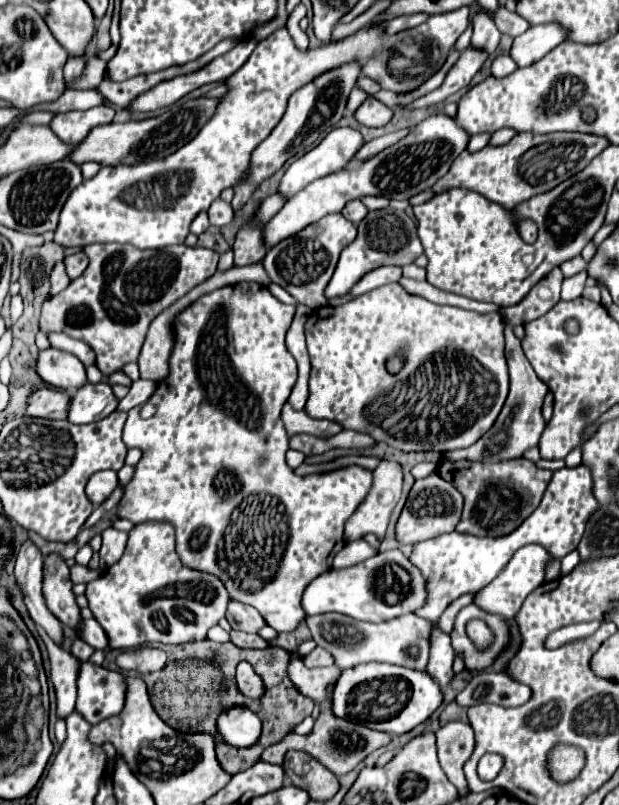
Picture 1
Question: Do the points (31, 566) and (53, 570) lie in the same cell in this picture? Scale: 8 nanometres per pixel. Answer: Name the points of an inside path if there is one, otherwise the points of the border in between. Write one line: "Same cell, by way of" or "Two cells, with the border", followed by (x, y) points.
Two cells, with the border (44, 554), (42, 596), (48, 610), (61, 623)

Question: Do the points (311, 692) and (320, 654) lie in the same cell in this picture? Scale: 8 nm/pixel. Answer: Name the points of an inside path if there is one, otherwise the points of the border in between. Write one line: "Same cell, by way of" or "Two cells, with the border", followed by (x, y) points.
Two cells, with the border (303, 658), (303, 663), (306, 665), (306, 668), (312, 669), (319, 667), (330, 667), (334, 665)

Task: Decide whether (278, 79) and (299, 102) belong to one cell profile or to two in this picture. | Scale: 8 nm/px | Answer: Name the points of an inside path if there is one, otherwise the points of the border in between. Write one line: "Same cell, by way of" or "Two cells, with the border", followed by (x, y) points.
Two cells, with the border (272, 131), (285, 114), (290, 96), (304, 86), (304, 84), (309, 84), (325, 72)

